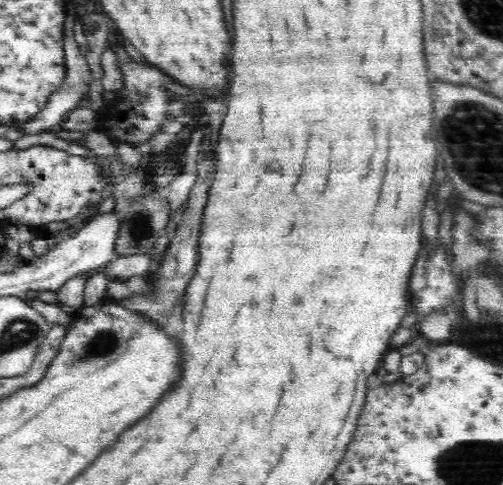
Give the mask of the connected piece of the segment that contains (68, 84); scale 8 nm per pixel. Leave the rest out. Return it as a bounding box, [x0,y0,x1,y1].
[18,39,93,135]

